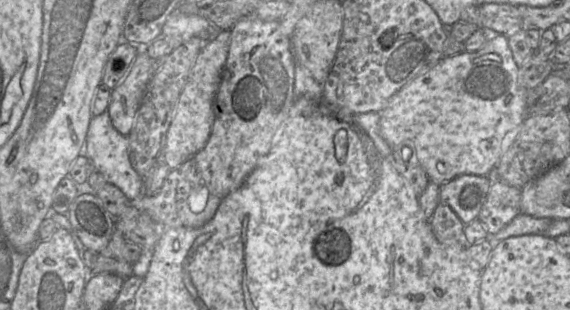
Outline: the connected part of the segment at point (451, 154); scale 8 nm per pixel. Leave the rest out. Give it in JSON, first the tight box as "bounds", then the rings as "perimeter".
{"bounds":[378,35,528,185],"perimeter":[[[497,35],[488,40],[478,51],[463,51],[462,53],[454,56],[444,56],[431,69],[417,76],[415,79],[402,87],[395,95],[392,96],[386,106],[378,112],[380,114],[380,134],[390,145],[391,151],[392,148],[401,143],[411,143],[414,145],[419,166],[421,166],[426,172],[429,181],[435,182],[438,185],[449,182],[450,180],[463,174],[487,176],[494,167],[497,167],[498,162],[512,144],[527,116],[526,98],[528,90],[519,83],[519,69],[520,67],[513,59],[512,52],[509,48],[508,37],[505,35]]]}

